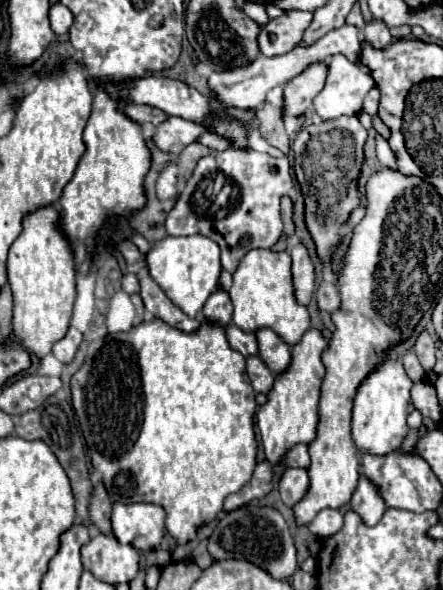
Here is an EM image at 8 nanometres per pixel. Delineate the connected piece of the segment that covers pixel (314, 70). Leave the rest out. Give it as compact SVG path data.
M312 63L308 69L304 69L292 81L288 81L284 87L284 103L282 103L284 117L304 115L306 109L312 105L314 97L322 91L324 81L326 81L324 63Z

